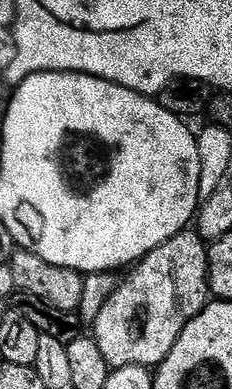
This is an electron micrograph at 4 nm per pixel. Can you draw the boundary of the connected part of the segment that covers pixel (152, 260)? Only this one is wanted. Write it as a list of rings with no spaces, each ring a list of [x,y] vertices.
[[[199,231],[179,232],[174,234],[174,238],[162,242],[162,246],[158,246],[153,252],[146,254],[129,272],[132,273],[117,283],[114,294],[110,294],[110,300],[106,302],[106,306],[102,306],[102,314],[98,314],[94,325],[94,339],[98,350],[102,350],[106,357],[109,369],[142,366],[152,370],[164,361],[170,350],[174,350],[174,342],[178,342],[180,331],[210,303],[208,244]]]

